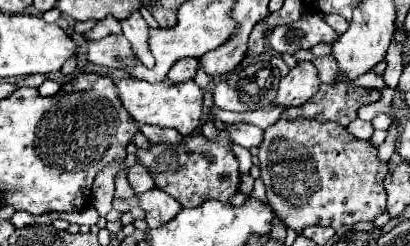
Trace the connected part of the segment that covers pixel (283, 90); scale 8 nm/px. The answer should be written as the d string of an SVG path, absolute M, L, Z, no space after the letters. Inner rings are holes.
M299 62L285 78L279 82L275 104L301 106L319 90L319 74L311 62Z

